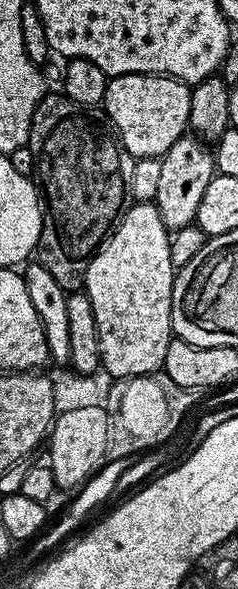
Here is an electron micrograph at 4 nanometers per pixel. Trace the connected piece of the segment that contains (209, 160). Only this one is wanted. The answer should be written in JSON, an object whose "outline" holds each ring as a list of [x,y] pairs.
{"outline":[[[184,134],[177,138],[177,142],[173,142],[173,146],[169,146],[169,150],[161,158],[161,178],[153,201],[155,209],[161,214],[161,222],[168,230],[195,223],[201,194],[205,194],[209,182],[216,174],[215,153],[200,137]]]}

